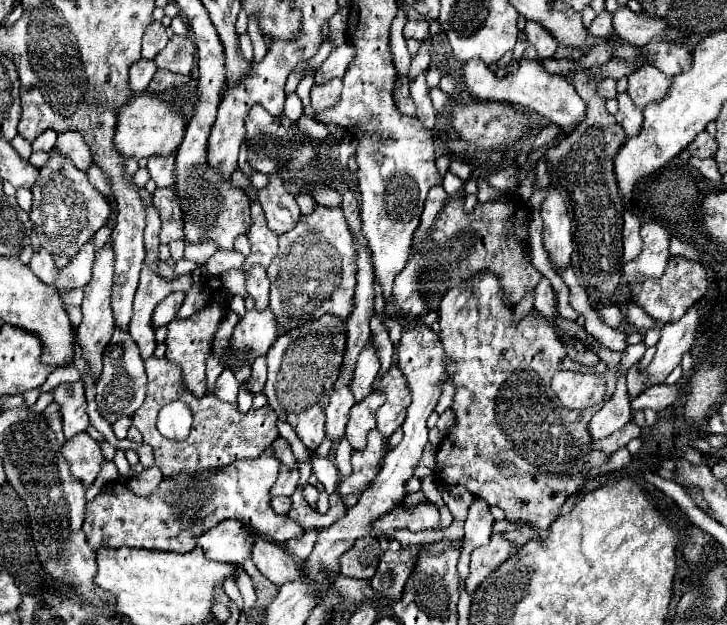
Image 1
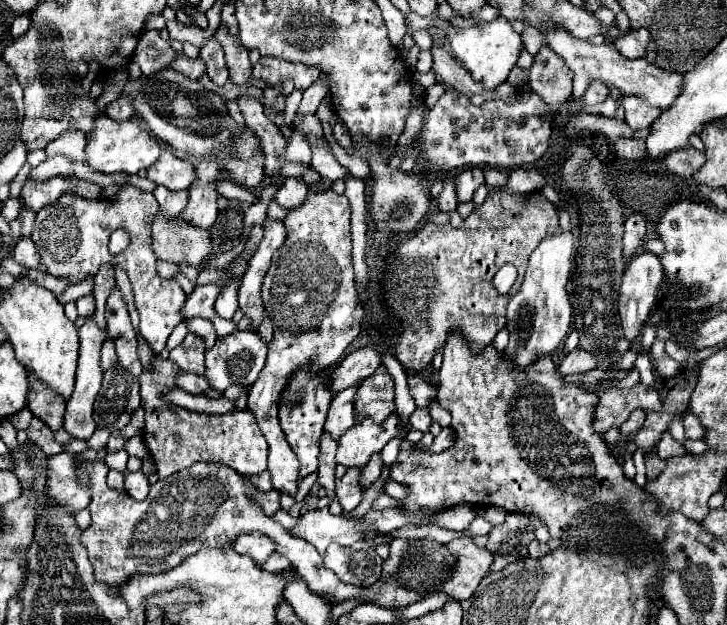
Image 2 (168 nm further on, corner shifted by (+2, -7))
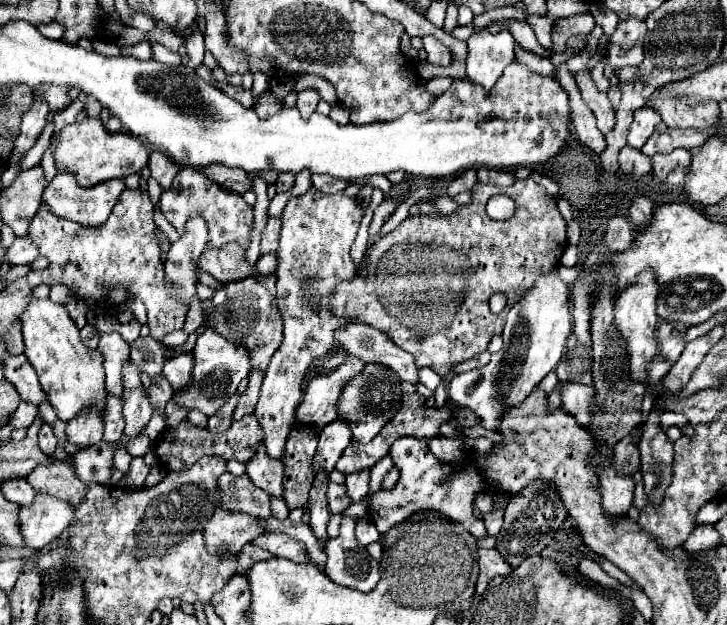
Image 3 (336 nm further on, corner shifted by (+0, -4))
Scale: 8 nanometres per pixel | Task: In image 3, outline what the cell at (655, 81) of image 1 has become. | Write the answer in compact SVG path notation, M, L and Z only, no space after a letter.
M641 107L635 111L633 115L633 123L631 123L631 129L629 129L629 143L633 147L643 147L645 141L651 137L651 133L655 131L655 125L661 121L659 113L655 113L653 109L649 107Z

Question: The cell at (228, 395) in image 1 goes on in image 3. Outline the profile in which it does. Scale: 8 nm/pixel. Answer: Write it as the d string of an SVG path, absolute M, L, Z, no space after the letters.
M181 353L165 363L163 375L171 383L175 393L181 393L191 385L191 369L193 369L193 355L191 353Z

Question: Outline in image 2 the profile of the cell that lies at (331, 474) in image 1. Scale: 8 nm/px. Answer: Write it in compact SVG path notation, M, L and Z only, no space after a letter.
M329 508L303 514L297 522L297 528L291 530L291 536L303 538L305 542L313 544L321 556L325 554L329 544L337 542L341 546L349 546L357 540L363 540L363 534L365 534L365 540L369 540L373 544L389 544L391 542L391 538L377 532L365 520L353 522L353 520L347 520L341 516L333 516L329 512Z

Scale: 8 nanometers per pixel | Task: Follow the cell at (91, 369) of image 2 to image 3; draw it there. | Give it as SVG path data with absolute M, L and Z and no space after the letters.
M89 409L89 413L83 413L67 423L67 439L69 443L77 445L79 449L87 449L101 441L103 435L103 421L97 409Z

